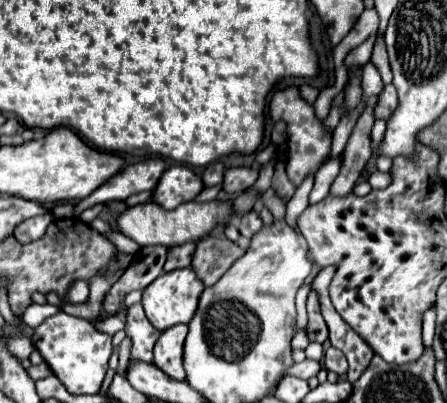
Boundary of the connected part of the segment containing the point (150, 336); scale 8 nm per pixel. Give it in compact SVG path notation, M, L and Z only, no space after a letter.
M140 302L132 304L128 310L126 336L132 340L130 360L152 364L154 362L152 360L152 348L154 348L156 340L160 338L160 330L156 330L152 326L152 322L144 316L144 308Z

